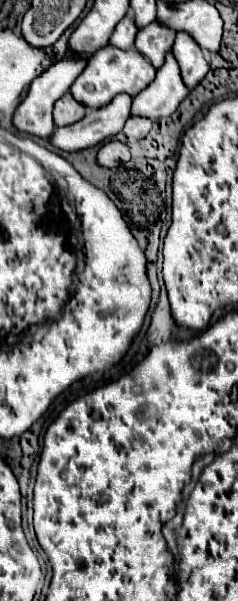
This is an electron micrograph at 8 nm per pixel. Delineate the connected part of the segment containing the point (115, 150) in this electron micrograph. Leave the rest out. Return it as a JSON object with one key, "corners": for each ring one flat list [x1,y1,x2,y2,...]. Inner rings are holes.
{"corners":[[105,142,99,148,97,164,105,166,105,168,117,168,117,166,125,164,129,158,131,158,131,154,129,154,127,144,123,144,123,142]]}

